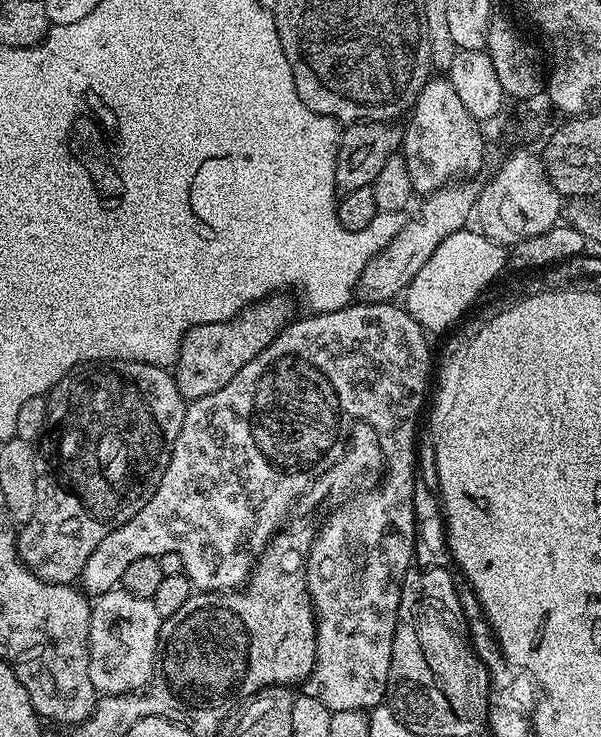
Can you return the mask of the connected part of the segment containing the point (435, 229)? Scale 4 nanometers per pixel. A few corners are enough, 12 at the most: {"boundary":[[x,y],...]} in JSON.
{"boundary":[[453,182],[369,259],[372,302],[392,302],[443,239],[474,216],[480,188]]}

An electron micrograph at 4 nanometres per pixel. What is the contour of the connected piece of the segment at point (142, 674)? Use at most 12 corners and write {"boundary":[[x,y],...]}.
{"boundary":[[117,586],[91,601],[97,693],[149,687],[162,617]]}

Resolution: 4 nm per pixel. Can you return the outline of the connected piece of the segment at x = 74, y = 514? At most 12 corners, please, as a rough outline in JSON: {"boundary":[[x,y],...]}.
{"boundary":[[168,368],[47,393],[20,560],[72,584],[154,494],[184,421]]}

